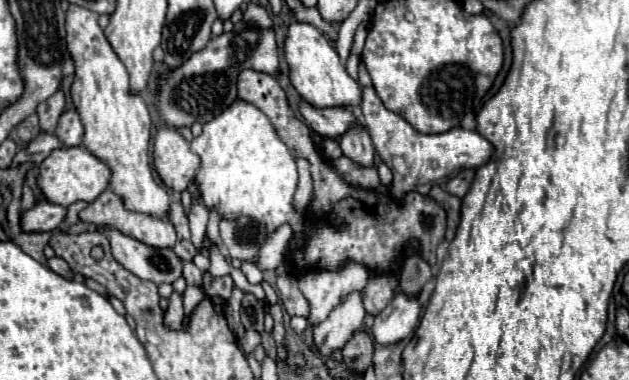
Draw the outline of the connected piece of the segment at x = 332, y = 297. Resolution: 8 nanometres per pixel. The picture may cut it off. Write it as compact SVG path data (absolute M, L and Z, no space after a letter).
M345 261L337 269L315 269L299 279L299 289L309 301L309 323L317 325L327 319L329 311L347 291L359 291L369 279L369 269L357 261Z

